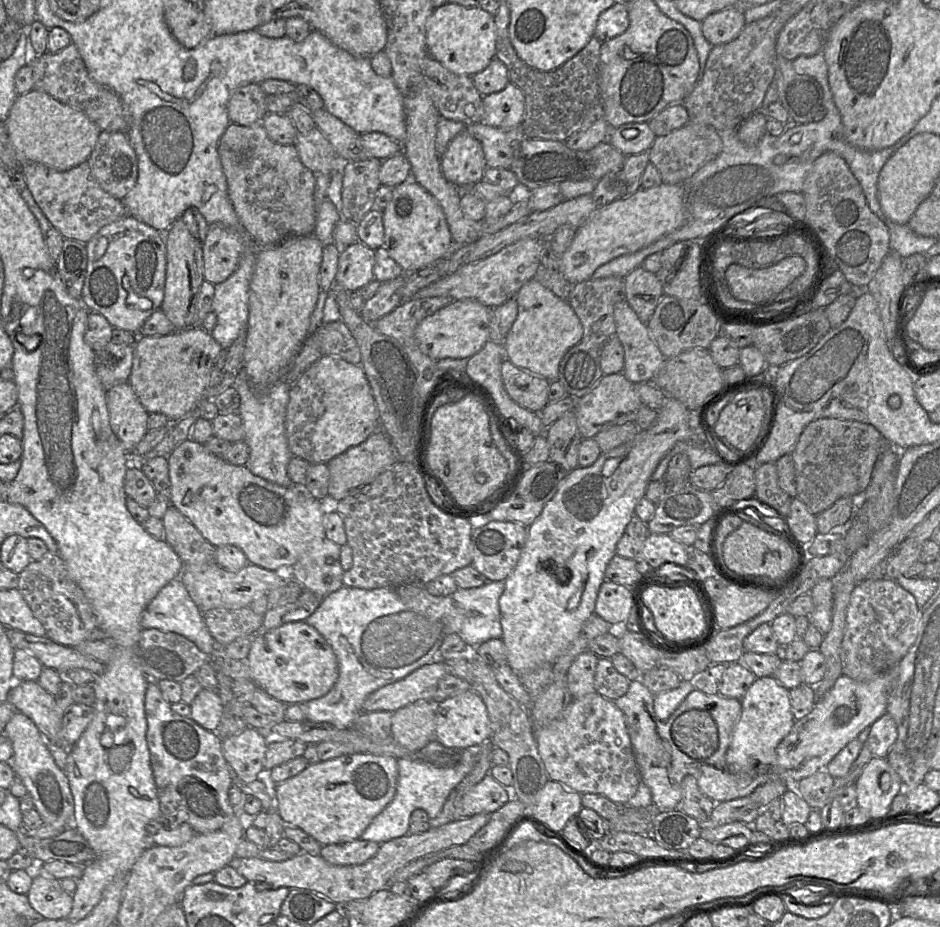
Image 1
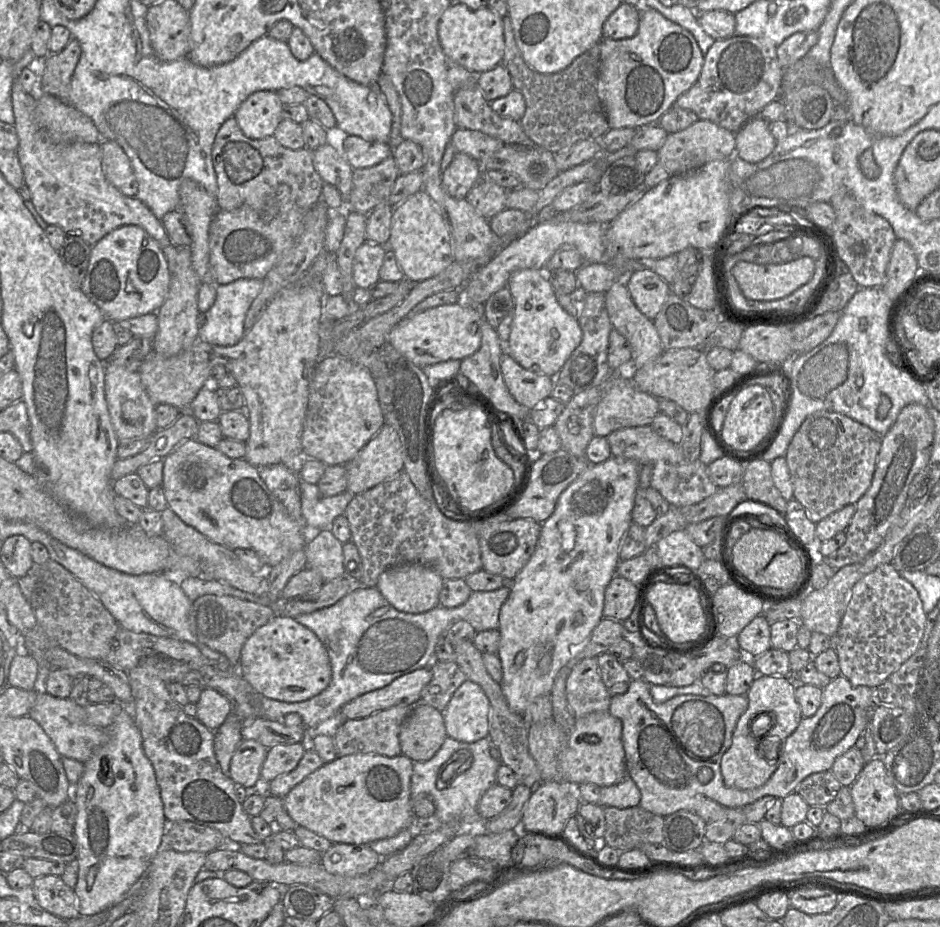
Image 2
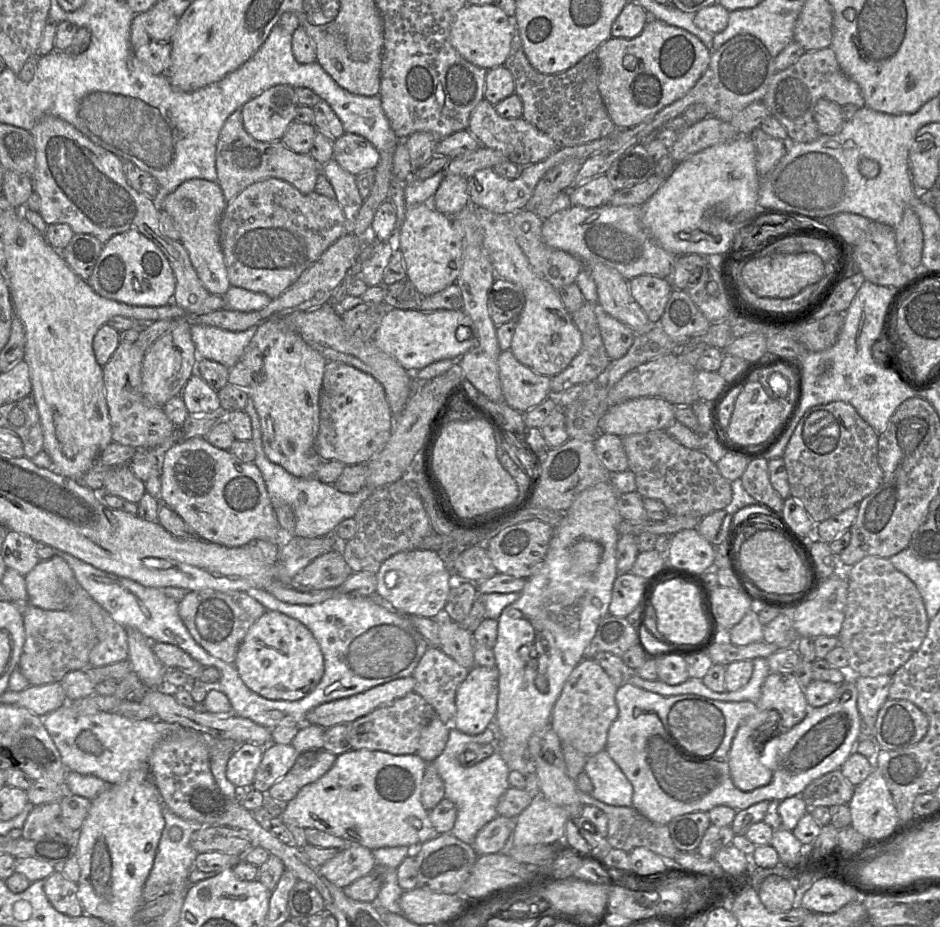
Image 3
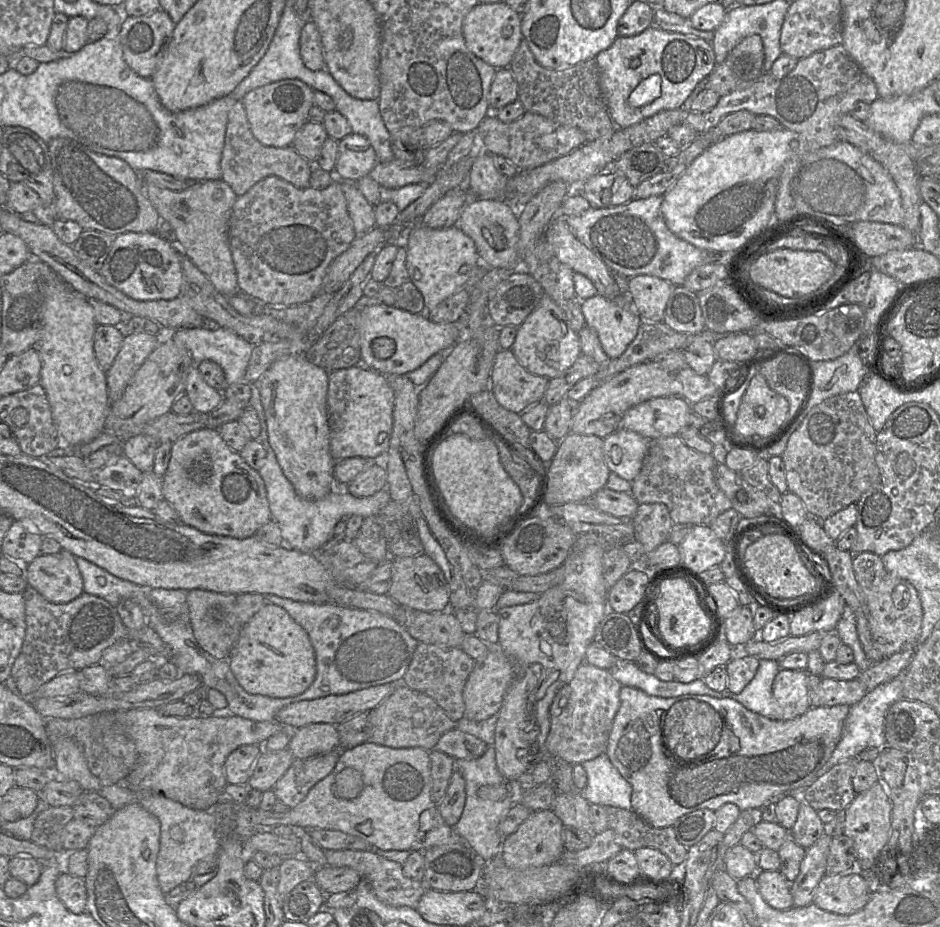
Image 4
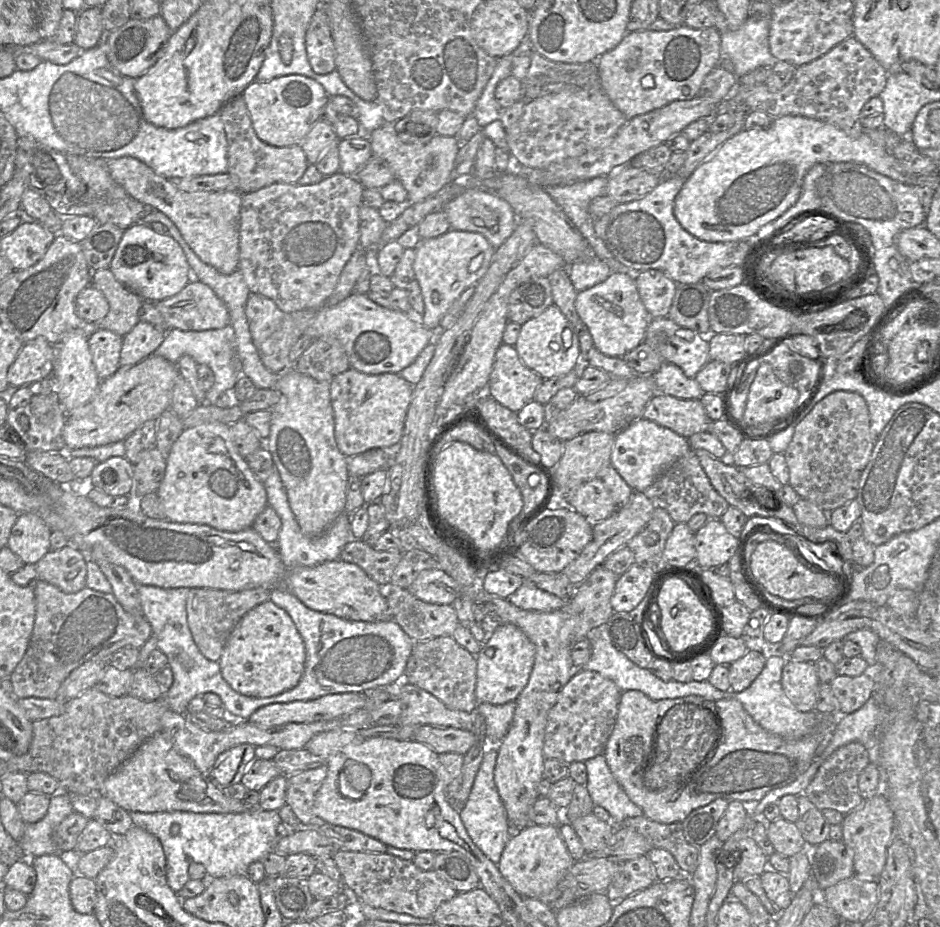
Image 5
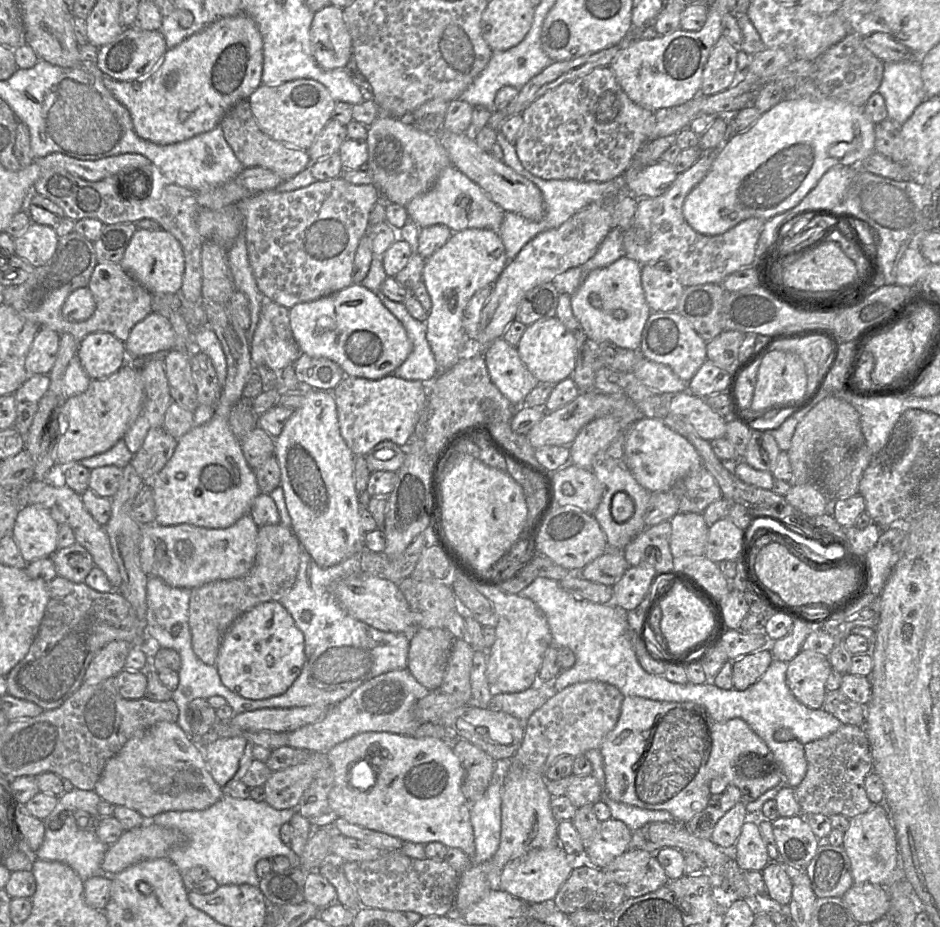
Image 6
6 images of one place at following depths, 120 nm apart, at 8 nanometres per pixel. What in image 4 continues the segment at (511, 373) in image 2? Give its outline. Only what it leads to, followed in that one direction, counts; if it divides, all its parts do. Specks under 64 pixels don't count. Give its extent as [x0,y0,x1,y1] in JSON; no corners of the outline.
[490,349,549,414]

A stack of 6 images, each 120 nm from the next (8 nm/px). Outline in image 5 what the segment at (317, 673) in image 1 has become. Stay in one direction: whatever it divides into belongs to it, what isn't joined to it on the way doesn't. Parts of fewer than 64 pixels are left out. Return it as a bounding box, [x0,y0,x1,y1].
[218,600,306,698]

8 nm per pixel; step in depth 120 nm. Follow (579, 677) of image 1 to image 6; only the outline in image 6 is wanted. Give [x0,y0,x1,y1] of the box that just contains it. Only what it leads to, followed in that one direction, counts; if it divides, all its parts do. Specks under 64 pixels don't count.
[506,681,623,775]

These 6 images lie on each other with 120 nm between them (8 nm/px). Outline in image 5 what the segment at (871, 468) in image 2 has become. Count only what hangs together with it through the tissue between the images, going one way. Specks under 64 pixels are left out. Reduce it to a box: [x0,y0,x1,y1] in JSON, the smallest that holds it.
[783,391,874,511]

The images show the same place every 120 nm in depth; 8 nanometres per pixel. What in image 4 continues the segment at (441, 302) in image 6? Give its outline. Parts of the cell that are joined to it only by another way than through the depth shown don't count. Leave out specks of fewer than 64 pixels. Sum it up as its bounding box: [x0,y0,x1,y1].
[406,222,482,312]

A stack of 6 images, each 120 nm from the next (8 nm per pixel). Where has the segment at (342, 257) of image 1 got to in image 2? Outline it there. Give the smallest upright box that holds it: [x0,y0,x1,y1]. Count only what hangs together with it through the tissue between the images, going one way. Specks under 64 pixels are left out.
[353,242,387,289]

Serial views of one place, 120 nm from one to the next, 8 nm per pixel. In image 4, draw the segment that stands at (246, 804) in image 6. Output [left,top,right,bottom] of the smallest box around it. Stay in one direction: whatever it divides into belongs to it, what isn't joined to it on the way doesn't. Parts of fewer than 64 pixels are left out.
[98,784,219,894]

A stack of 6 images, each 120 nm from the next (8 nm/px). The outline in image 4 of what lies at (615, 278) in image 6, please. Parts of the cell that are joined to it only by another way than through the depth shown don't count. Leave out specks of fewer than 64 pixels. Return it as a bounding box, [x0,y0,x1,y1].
[582,294,643,359]

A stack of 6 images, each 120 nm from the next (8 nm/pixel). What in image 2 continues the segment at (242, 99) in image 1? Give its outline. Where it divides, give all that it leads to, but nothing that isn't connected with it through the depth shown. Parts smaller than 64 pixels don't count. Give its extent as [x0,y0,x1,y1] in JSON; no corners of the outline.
[234,91,283,139]

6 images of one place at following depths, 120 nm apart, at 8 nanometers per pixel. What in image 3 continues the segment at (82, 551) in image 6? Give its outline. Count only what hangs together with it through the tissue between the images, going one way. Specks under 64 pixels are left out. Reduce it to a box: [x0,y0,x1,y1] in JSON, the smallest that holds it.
[24,555,78,610]

